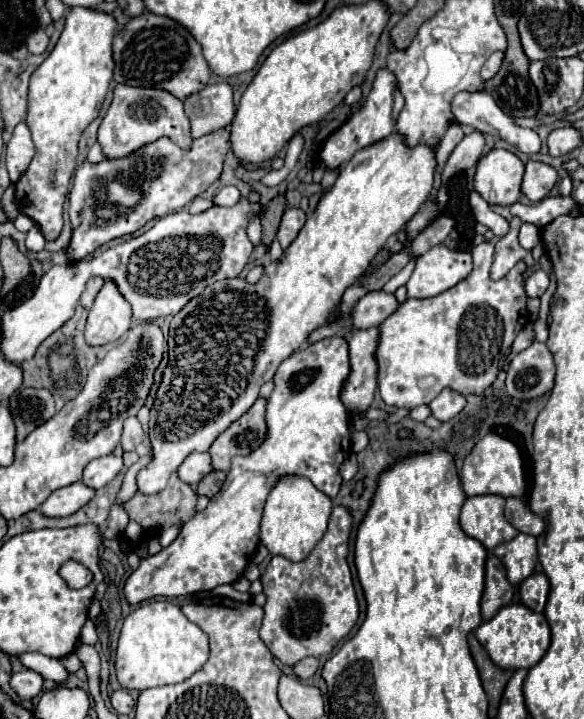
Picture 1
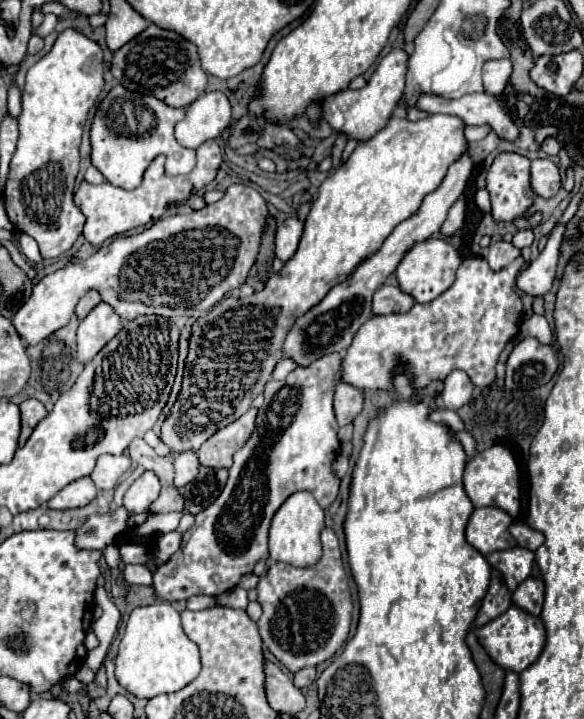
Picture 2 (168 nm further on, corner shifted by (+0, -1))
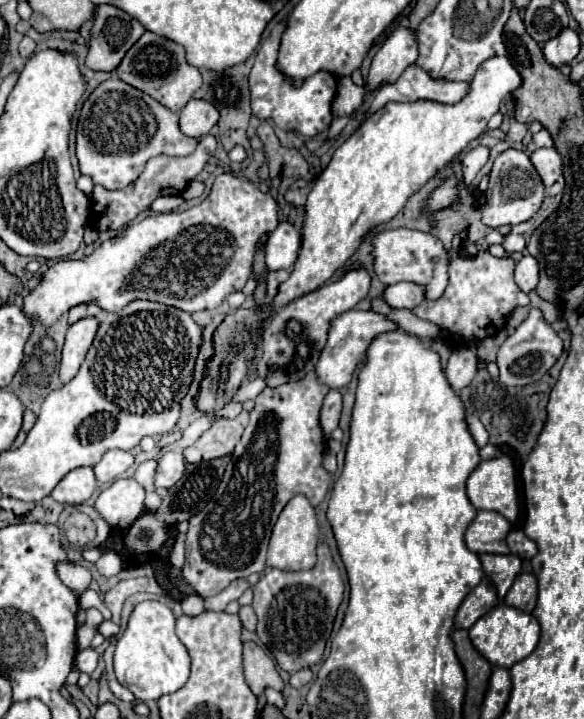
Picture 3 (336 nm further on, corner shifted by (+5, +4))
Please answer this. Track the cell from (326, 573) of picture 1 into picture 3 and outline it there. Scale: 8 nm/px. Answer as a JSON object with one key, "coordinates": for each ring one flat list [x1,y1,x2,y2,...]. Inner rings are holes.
{"coordinates":[[327,543,317,545,317,565,309,571,281,571,275,567,267,567,261,579,253,585,253,609,257,613,257,635,267,645,267,649,277,659,277,665,289,673,295,673,305,667,313,667,321,661,325,651,325,641,331,635,333,621,337,609,343,601,343,581,339,575,339,567,335,565]]}

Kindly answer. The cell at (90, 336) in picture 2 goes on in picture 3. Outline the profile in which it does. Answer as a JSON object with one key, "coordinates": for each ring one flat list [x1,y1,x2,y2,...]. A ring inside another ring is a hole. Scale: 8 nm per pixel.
{"coordinates":[[83,317,69,327,65,345,63,345,63,359,61,359,61,381,63,383,71,381,77,375,77,371,95,339,97,329,99,329,97,317]]}

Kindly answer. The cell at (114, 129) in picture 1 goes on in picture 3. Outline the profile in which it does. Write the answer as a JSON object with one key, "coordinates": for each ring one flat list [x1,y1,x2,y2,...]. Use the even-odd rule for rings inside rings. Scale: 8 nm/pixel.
{"coordinates":[[113,75,89,95,79,115,77,159,81,173,89,175,93,183,107,189,123,189,141,175,151,157,191,155,197,147,197,139,183,135,177,121,179,115,175,111,169,111,151,95,123,83]]}

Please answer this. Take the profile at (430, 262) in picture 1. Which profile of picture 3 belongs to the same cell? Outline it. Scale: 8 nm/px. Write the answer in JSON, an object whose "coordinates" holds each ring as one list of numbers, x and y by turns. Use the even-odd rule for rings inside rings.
{"coordinates":[[393,229,393,231,381,231,373,239,373,255,375,255,375,273,385,285,393,285,399,281,411,281,419,283,427,291,427,299,439,299,447,287,449,279,449,253,445,245,433,235,423,233,415,229]]}

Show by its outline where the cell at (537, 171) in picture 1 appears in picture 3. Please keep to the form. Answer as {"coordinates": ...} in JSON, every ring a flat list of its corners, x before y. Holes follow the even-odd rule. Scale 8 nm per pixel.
{"coordinates":[[537,149,531,155,531,163,535,165,543,185,549,189,557,177,561,175,561,157,555,149]]}

